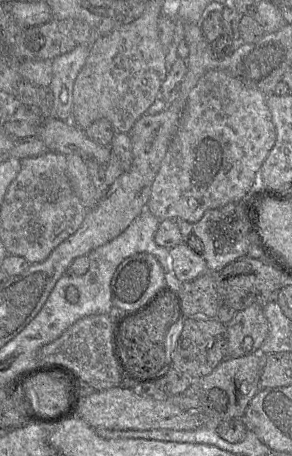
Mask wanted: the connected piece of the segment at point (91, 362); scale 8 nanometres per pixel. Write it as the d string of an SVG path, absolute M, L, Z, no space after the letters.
M97 314L83 317L71 325L58 339L44 345L38 351L38 365L56 364L67 369L80 383L79 392L84 386L103 391L122 385L118 364L113 356L112 343L116 334L109 314Z

